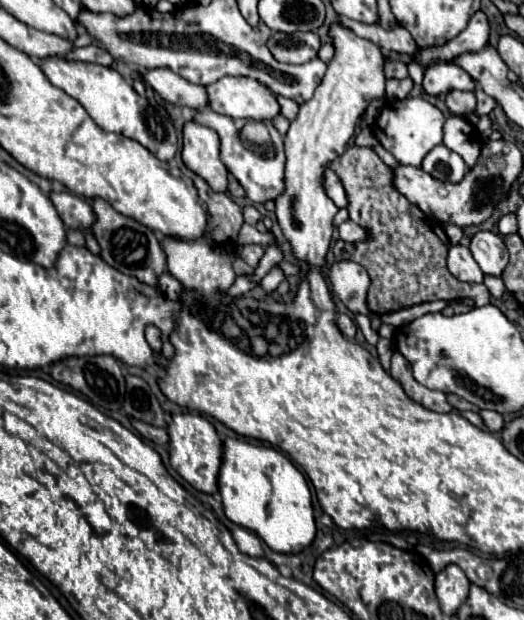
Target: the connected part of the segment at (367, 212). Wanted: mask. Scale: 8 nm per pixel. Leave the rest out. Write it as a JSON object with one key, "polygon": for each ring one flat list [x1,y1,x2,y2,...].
{"polygon":[[349,145,347,151,335,159,331,163,331,169,341,177,347,197,349,197,349,217,351,221,355,221,357,225,365,227,369,237,353,243,351,249,333,249,337,259,349,259,359,263,361,267,367,269,369,277,371,277,371,285,369,285,369,293,367,293,367,307,371,313,375,315,385,315,385,313,393,313,417,303,425,303,425,301,437,301,437,299,459,299,459,297,473,297,475,303,487,305,491,301,491,295,487,291,487,287,481,285,473,285,473,283,463,283,457,281,445,261,447,261,447,251,449,251,449,239,445,235,439,233,439,225,431,219,427,219,421,209,417,209,417,205,409,203,405,197,401,197,401,193,397,193,397,187,393,185,393,171,391,167,387,167,381,157,371,149,371,147,357,147,357,145]]}

